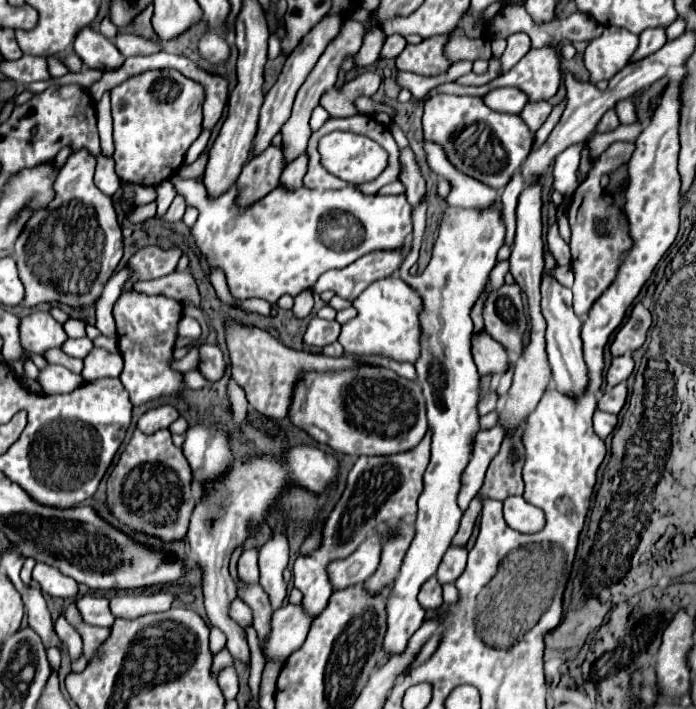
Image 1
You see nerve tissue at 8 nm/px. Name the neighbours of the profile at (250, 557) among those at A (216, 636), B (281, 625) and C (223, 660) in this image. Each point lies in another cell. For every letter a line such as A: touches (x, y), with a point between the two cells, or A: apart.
A: apart
B: apart
C: apart

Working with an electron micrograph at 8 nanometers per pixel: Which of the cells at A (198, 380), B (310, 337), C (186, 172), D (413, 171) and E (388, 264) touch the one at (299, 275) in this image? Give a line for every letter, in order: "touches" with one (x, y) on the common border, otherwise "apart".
A: apart
B: apart
C: touches (188, 178)
D: touches (407, 200)
E: touches (354, 261)

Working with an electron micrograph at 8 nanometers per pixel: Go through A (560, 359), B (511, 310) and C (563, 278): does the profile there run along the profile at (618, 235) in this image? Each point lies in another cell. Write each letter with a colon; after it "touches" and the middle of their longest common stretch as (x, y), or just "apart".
A: touches (573, 307)
B: apart
C: touches (573, 276)

